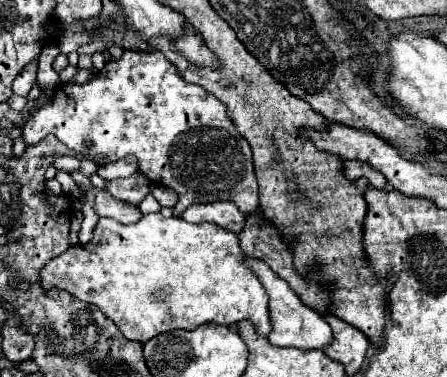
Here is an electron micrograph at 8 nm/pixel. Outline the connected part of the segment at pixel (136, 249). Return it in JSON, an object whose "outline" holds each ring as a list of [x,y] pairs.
{"outline":[[[150,213],[150,215],[144,215],[138,223],[132,223],[132,225],[124,225],[124,223],[118,223],[114,219],[100,219],[98,225],[96,225],[96,231],[94,231],[94,239],[88,243],[88,245],[74,245],[70,247],[66,253],[62,253],[60,257],[54,257],[42,271],[40,271],[40,281],[42,281],[42,287],[44,289],[62,289],[62,291],[68,291],[70,295],[74,295],[76,299],[80,301],[86,301],[86,303],[92,303],[96,305],[108,319],[114,321],[114,325],[126,335],[130,337],[130,341],[138,341],[138,343],[146,343],[148,339],[160,335],[160,333],[166,333],[166,331],[172,331],[172,329],[196,329],[204,323],[216,323],[216,325],[236,325],[238,321],[242,319],[248,319],[252,321],[252,325],[256,327],[256,333],[258,335],[268,335],[272,325],[270,325],[270,317],[268,317],[268,297],[266,297],[266,291],[262,289],[258,277],[242,263],[244,261],[244,253],[238,245],[238,237],[234,233],[226,233],[226,229],[218,229],[218,225],[214,223],[186,223],[186,221],[180,221],[180,217],[170,217],[166,219],[162,213]]]}

